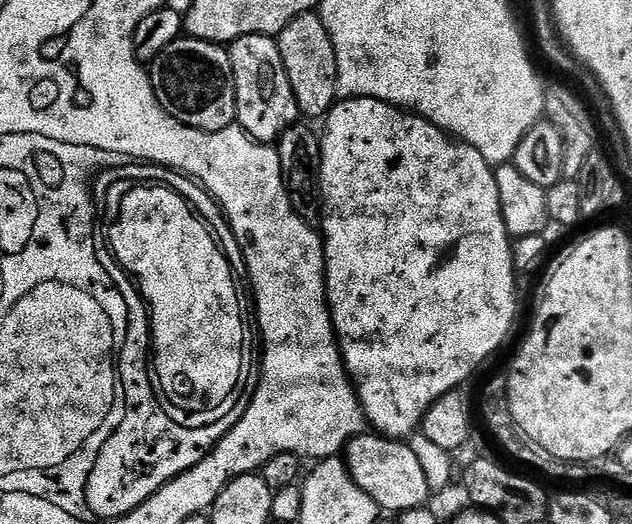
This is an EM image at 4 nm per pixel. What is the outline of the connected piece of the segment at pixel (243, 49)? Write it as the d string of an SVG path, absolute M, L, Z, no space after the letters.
M248 35L228 44L229 60L237 90L237 122L256 143L276 144L288 127L298 122L299 112L283 57L272 35Z

